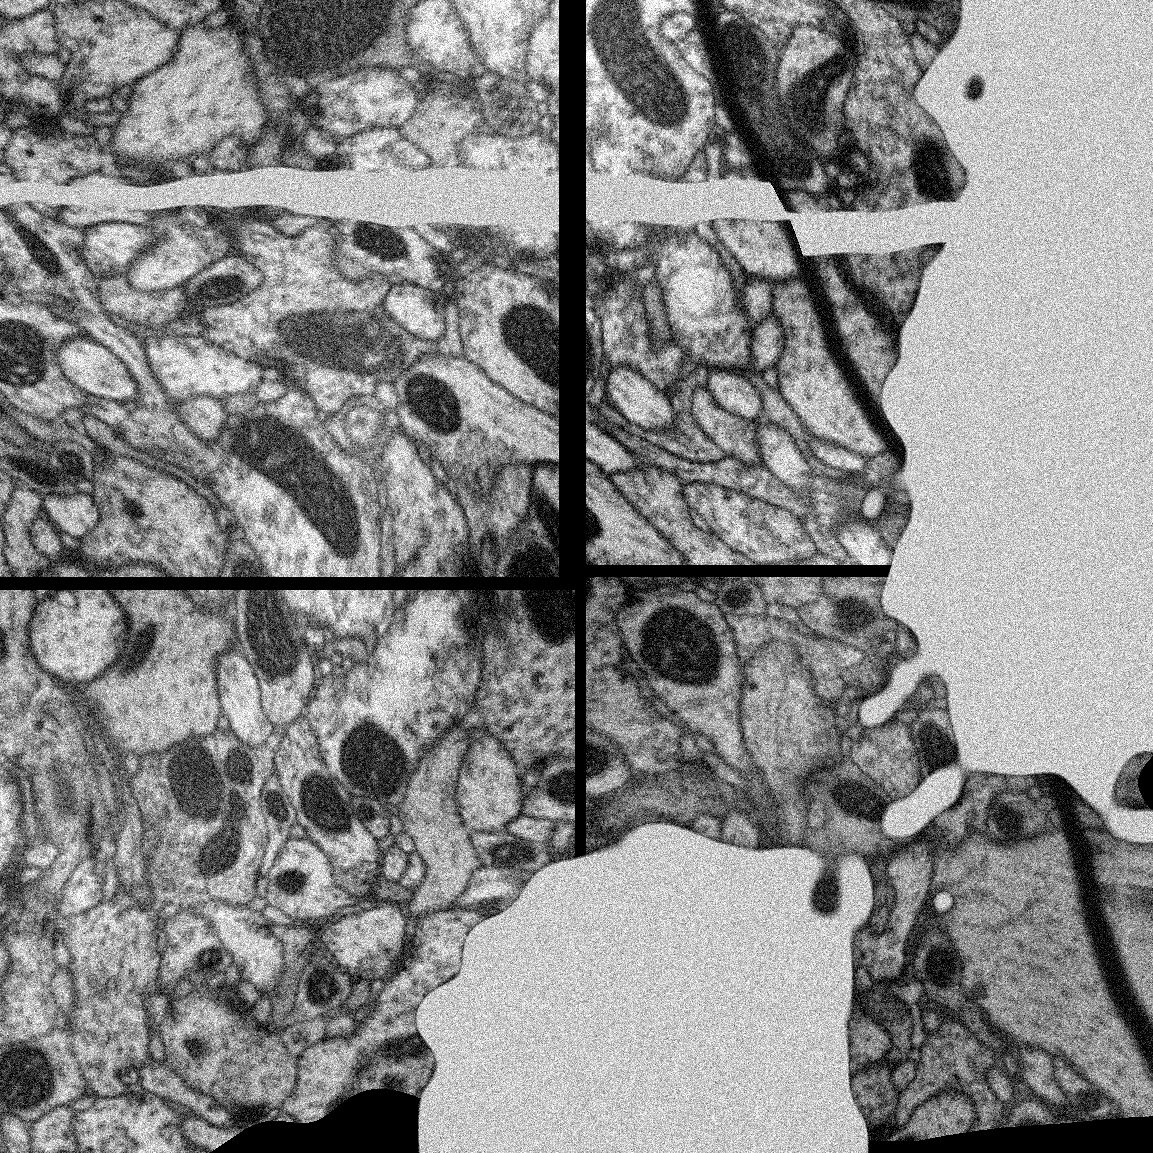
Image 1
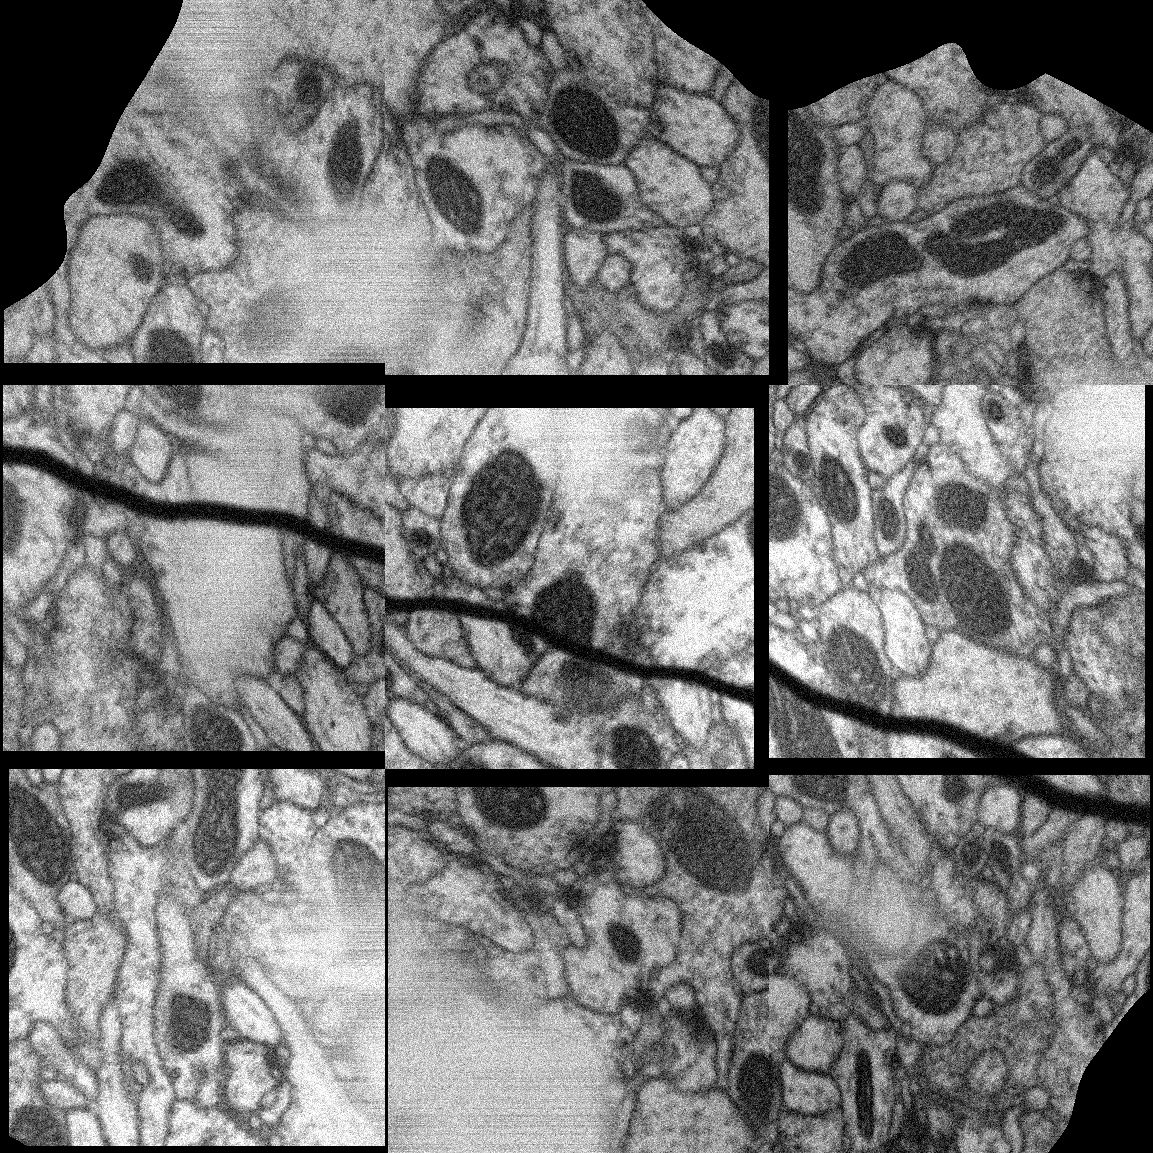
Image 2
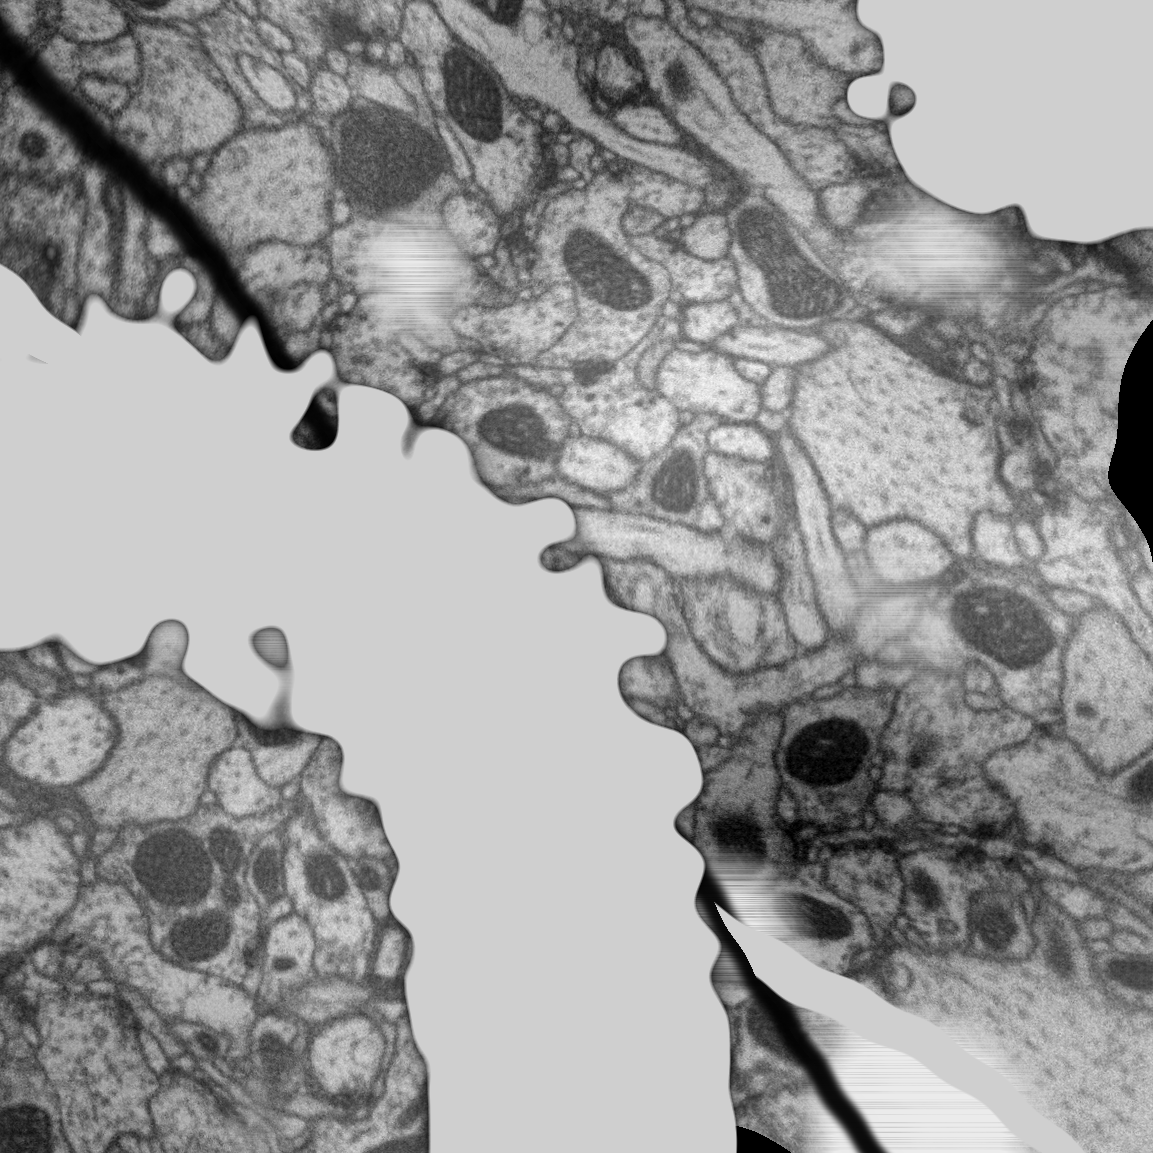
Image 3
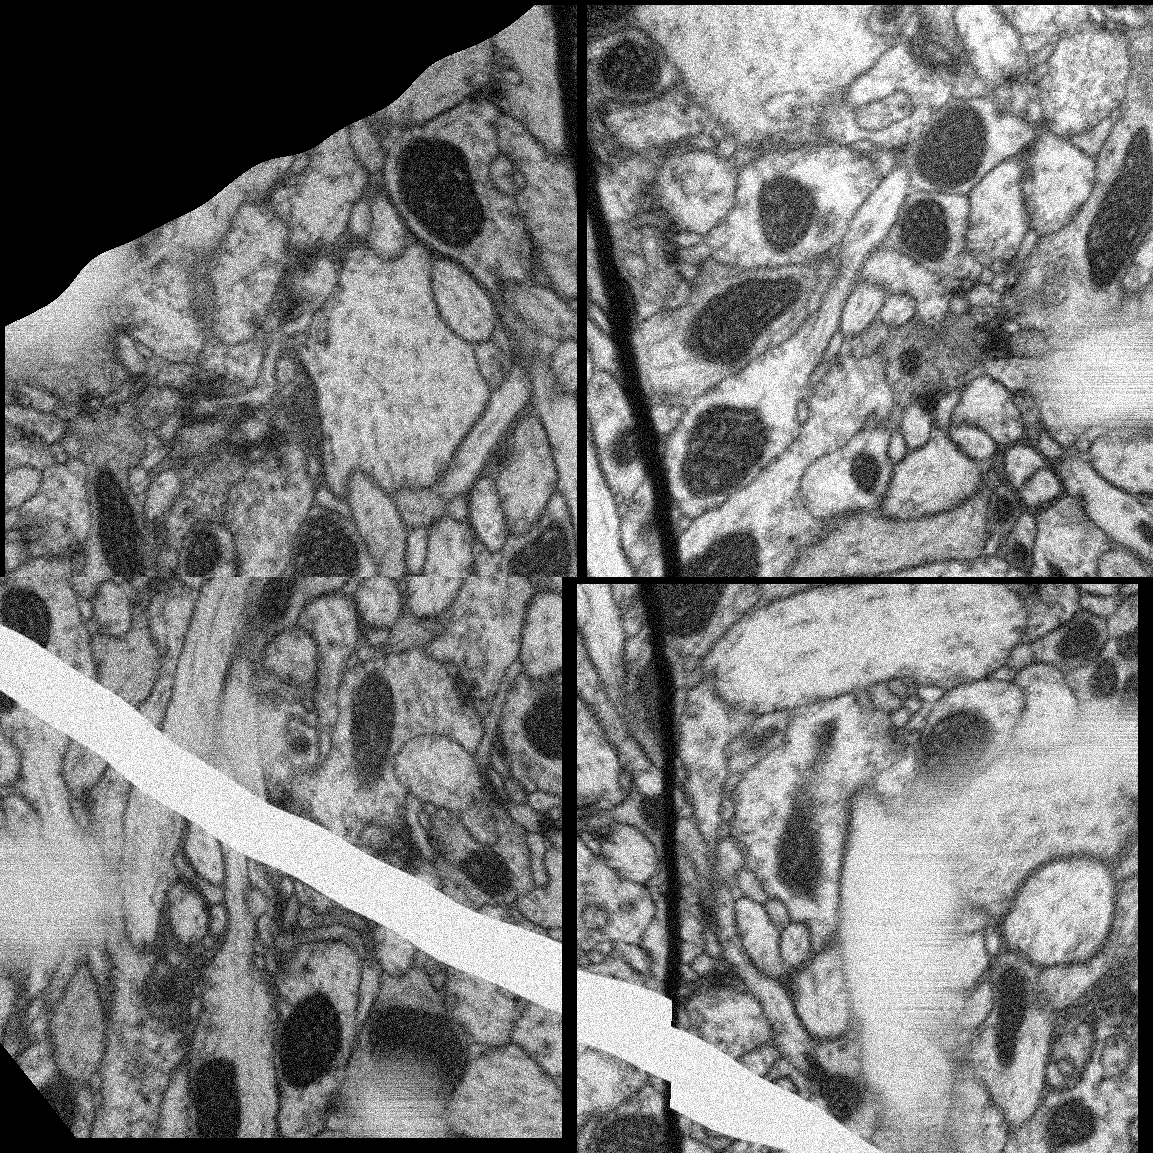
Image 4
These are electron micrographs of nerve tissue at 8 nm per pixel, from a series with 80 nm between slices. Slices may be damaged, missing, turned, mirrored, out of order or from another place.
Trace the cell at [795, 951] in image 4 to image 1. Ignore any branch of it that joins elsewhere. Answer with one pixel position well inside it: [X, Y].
[205, 415]

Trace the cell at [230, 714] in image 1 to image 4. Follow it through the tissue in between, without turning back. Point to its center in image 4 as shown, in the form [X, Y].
[1050, 715]

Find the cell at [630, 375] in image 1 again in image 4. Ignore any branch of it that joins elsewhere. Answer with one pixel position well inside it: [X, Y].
[547, 646]

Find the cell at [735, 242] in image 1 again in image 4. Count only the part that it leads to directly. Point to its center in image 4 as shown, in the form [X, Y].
[378, 521]

